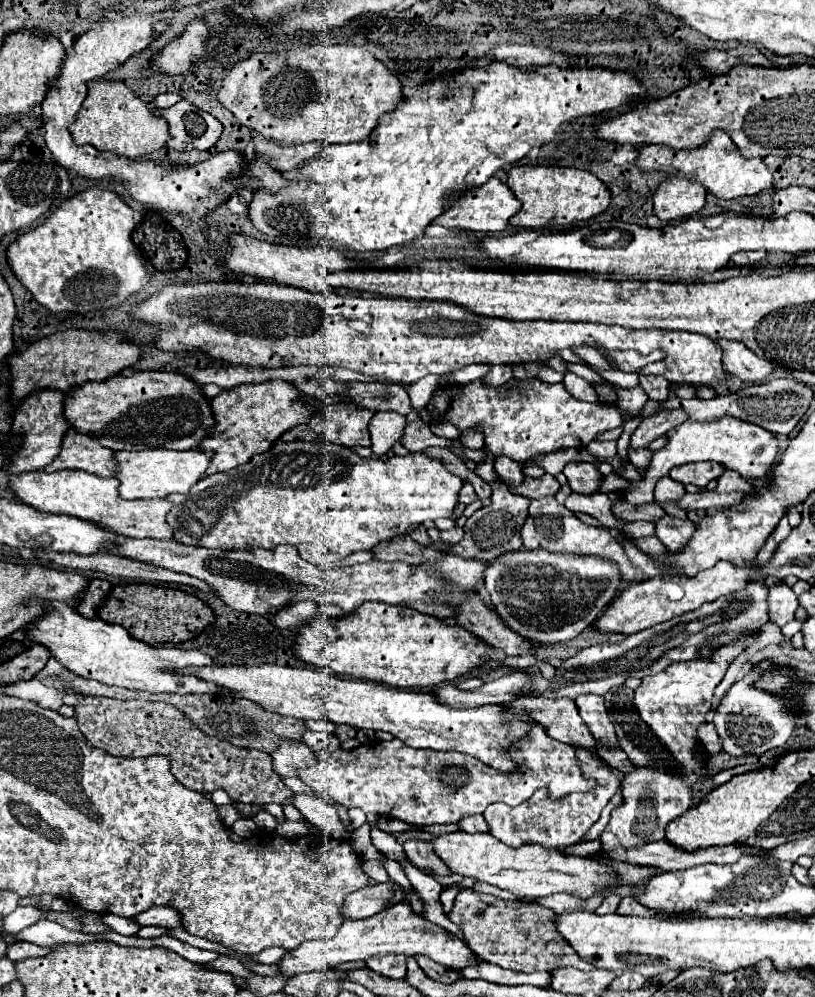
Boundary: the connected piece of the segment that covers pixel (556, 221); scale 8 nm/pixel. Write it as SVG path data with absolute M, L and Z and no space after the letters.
M513 167L507 175L507 185L515 197L523 203L521 211L511 219L515 227L541 229L541 227L561 227L575 221L587 221L603 211L611 203L611 191L593 173L569 167Z

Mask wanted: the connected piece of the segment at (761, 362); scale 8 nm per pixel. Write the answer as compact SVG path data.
M719 339L717 343L721 343L723 347L723 363L727 367L727 371L735 377L739 377L743 383L757 383L767 379L769 375L775 373L775 365L767 359L757 357L751 349L747 349L743 343L737 341L727 341L727 339Z

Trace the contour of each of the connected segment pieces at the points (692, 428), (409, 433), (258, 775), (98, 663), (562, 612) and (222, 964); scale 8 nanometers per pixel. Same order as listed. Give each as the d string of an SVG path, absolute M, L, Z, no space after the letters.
M725 417L715 423L693 423L685 421L675 429L675 433L669 435L669 443L653 453L651 465L645 473L645 477L636 482L624 495L626 501L634 506L641 506L654 501L654 487L657 479L669 475L669 471L683 463L695 463L695 461L717 461L723 463L727 469L733 469L741 473L745 479L763 479L771 473L775 455L779 453L779 441L773 433L765 431L763 427L739 421L735 417Z
M408 421L407 427L405 427L405 435L401 439L401 443L411 451L421 451L425 447L447 447L447 449L453 449L455 441L453 439L443 439L443 437L437 437L433 435L430 429L430 425L425 424L423 421Z
M85 697L85 701L75 705L75 719L87 741L111 755L167 755L171 759L173 775L177 777L177 781L193 791L213 793L215 789L223 789L233 801L261 805L289 805L295 799L295 793L283 783L283 777L273 771L271 755L257 749L237 749L231 743L205 735L183 711L169 703Z
M55 601L51 605L53 609L47 611L39 621L35 621L27 635L31 639L37 639L39 643L45 643L51 655L79 677L97 679L105 685L117 685L125 689L141 689L149 693L215 693L233 697L233 691L225 687L217 687L215 683L203 681L195 675L177 673L183 667L223 665L211 659L209 655L201 651L183 651L177 647L147 645L129 637L129 633L119 625L109 625L101 619L85 619L65 603Z
M525 549L497 557L497 561L491 561L491 565L485 571L485 587L491 595L497 615L515 633L539 643L565 643L577 637L585 627L593 625L601 609L609 605L609 599L613 599L615 581L617 567L613 567L613 563L605 563L605 559L551 555L549 551L525 551Z
M220 955L215 961L202 965L206 969L215 969L216 971L233 973L233 975L239 976L244 980L246 980L249 976L255 975L237 959L225 955Z

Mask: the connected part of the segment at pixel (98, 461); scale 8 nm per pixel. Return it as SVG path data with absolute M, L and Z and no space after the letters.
M67 431L63 437L61 453L45 467L45 471L61 469L81 469L101 477L113 477L117 473L117 461L115 453L107 447L101 447L91 435Z

